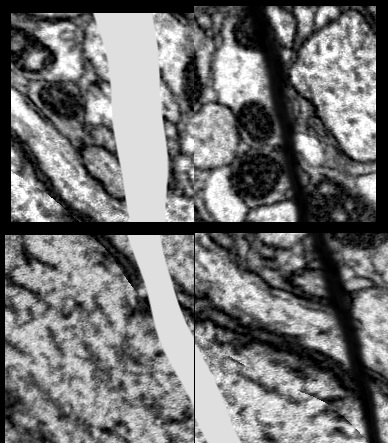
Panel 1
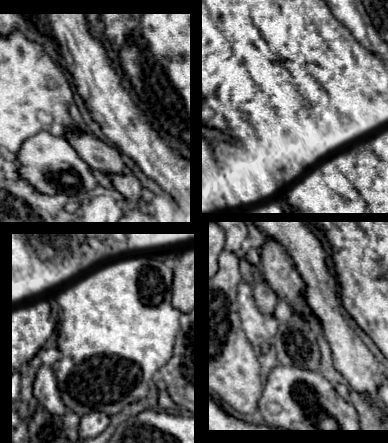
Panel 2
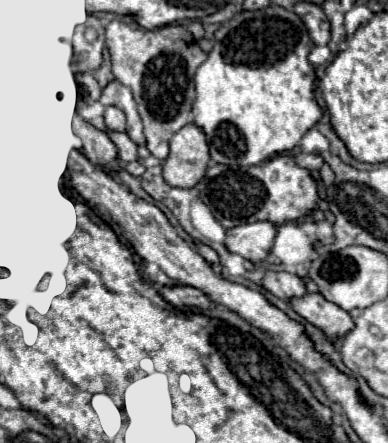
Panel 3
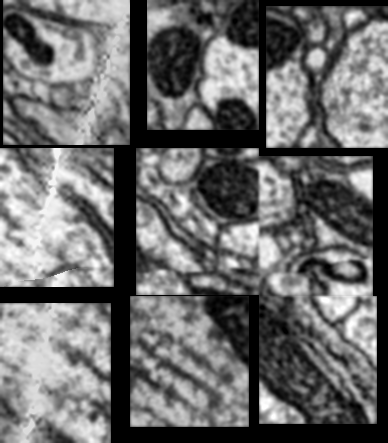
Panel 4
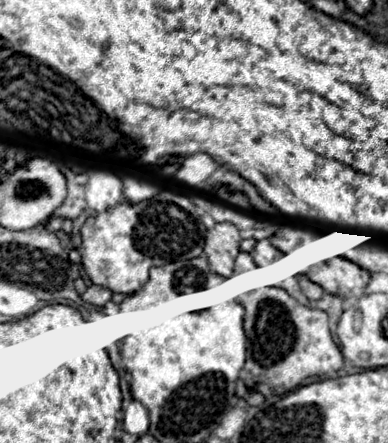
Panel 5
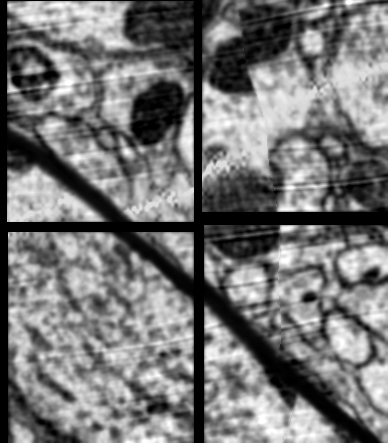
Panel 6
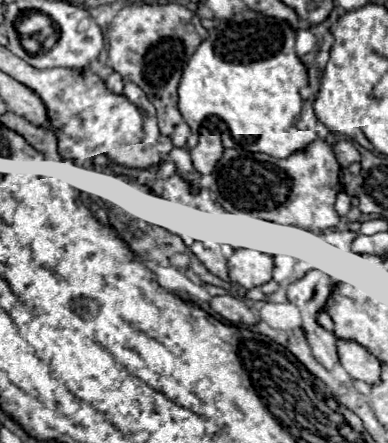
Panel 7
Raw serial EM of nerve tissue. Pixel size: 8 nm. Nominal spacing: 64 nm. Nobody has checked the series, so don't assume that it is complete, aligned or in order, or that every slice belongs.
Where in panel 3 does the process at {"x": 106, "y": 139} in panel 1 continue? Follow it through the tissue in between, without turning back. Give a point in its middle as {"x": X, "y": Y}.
{"x": 116, "y": 122}

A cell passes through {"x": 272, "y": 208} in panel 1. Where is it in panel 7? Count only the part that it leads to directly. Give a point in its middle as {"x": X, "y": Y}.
{"x": 250, "y": 267}

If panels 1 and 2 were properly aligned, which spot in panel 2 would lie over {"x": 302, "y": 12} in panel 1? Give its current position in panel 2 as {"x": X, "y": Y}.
{"x": 27, "y": 400}

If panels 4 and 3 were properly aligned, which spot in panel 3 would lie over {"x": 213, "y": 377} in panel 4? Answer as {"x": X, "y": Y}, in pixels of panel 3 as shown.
{"x": 208, "y": 404}

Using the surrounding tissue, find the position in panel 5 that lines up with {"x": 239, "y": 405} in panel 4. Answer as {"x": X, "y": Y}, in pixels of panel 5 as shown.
{"x": 79, "y": 46}

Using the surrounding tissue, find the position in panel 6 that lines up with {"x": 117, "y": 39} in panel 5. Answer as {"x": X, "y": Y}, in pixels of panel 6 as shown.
{"x": 226, "y": 429}

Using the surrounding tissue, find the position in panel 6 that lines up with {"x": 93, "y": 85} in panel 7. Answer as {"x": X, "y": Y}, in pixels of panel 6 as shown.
{"x": 87, "y": 135}

